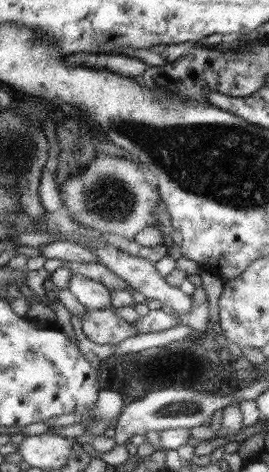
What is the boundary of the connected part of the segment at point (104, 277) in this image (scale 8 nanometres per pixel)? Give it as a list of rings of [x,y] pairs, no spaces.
[[[45,260],[43,268],[51,274],[51,272],[59,270],[61,266],[67,266],[71,274],[81,274],[81,276],[85,276],[89,280],[95,280],[95,282],[103,284],[109,290],[117,290],[117,288],[131,290],[125,280],[121,280],[119,276],[115,276],[109,268],[101,266],[99,262],[97,264],[95,262],[83,262],[83,264],[79,264],[79,262],[69,262],[69,260]]]

